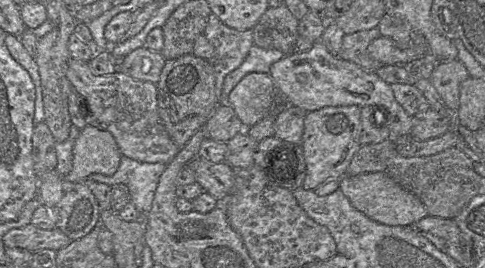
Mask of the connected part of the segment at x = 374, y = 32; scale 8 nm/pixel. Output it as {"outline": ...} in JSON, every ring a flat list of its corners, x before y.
{"outline":[[378,27,346,34,342,41,339,56,344,60,357,64,365,70,375,72,383,64,372,59,367,49,369,44,380,36]]}

